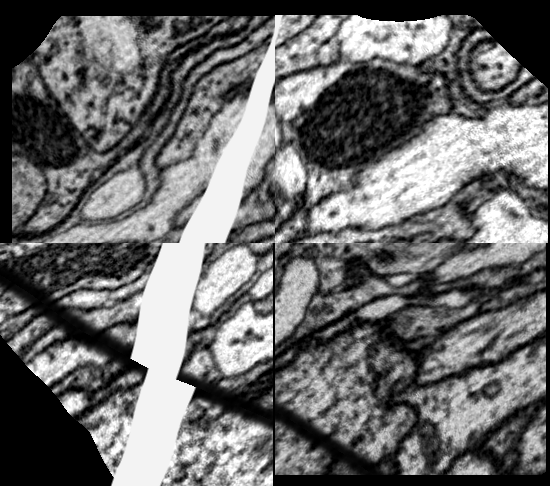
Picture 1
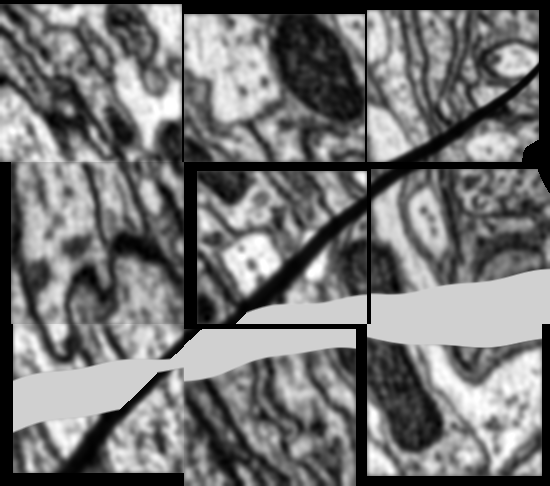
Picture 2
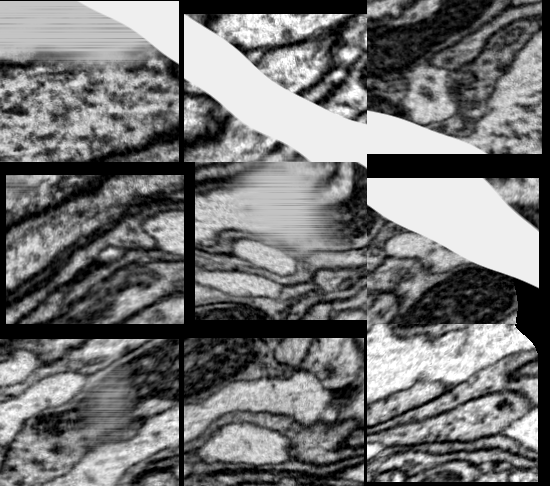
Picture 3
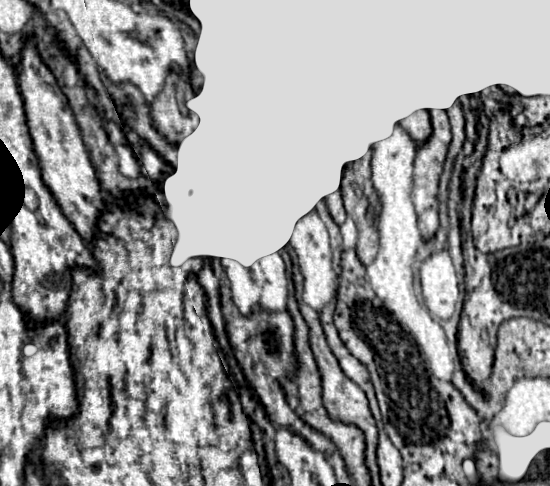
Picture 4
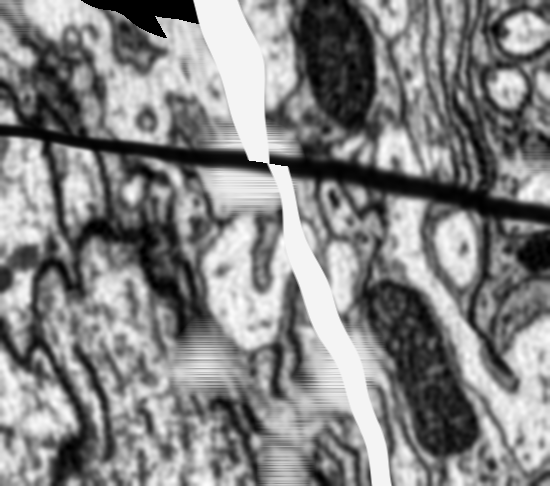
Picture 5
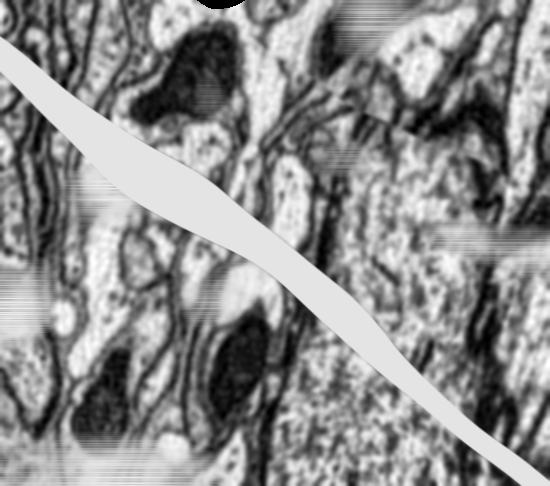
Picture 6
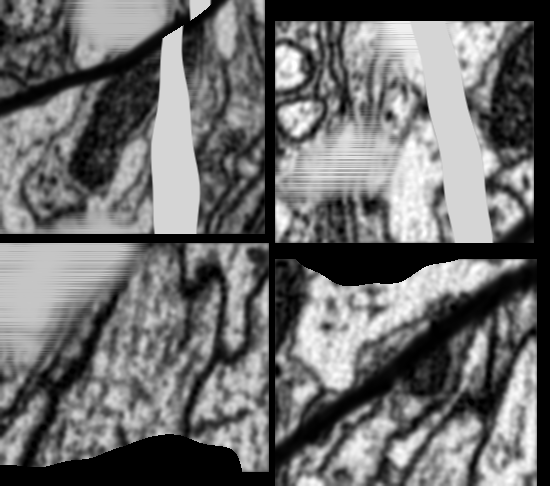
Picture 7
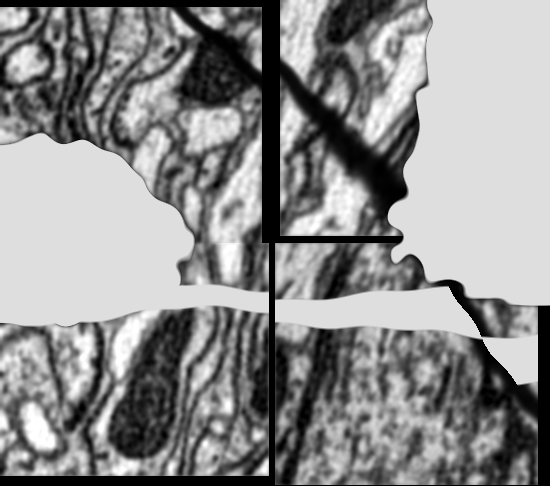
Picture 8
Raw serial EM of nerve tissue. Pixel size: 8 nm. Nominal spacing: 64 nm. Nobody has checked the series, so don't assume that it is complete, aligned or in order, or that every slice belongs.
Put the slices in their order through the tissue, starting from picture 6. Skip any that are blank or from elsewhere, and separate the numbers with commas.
6, 8, 4, 1, 5, 2, 7, 3

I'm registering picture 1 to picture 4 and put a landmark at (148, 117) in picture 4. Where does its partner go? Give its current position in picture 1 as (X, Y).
(443, 265)

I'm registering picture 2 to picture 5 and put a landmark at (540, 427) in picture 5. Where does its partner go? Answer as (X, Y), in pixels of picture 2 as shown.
(510, 424)

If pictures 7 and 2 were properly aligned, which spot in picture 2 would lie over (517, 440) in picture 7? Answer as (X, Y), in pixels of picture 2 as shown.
(64, 182)

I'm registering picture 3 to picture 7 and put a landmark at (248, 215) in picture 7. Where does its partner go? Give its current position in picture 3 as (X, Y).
(15, 310)

